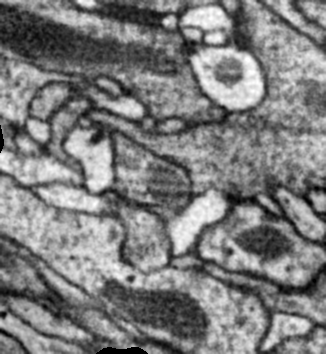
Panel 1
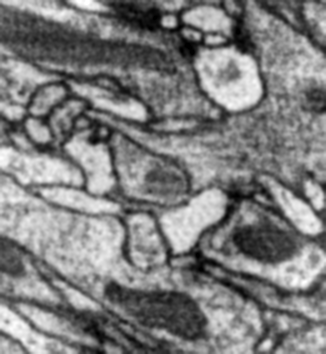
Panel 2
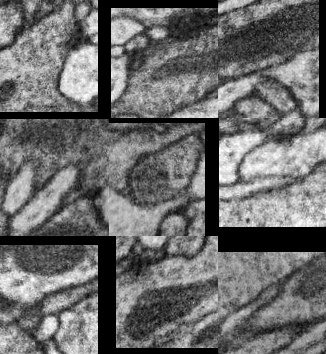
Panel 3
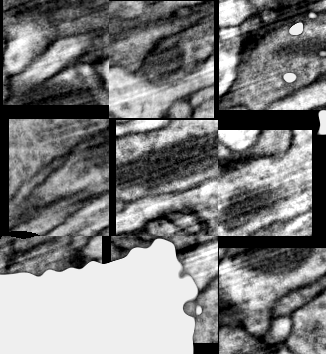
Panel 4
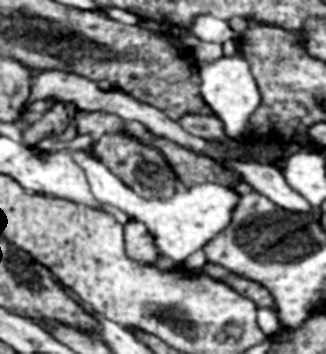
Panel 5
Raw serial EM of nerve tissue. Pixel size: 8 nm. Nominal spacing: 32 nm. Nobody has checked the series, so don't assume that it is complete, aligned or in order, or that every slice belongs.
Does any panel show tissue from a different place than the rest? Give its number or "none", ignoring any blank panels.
none

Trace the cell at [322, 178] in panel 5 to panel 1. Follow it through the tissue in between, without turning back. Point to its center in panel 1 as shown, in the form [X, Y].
[319, 200]

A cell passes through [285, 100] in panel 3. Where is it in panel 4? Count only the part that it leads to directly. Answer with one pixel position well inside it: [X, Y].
[184, 219]

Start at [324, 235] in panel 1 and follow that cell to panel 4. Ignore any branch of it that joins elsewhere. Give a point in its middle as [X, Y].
[63, 51]

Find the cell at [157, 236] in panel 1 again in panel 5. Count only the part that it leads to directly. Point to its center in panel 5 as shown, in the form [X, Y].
[139, 246]

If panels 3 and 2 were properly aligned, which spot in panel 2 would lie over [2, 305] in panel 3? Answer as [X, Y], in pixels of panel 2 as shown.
[316, 299]

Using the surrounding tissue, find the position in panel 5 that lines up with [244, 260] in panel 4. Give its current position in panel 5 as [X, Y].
[308, 247]

